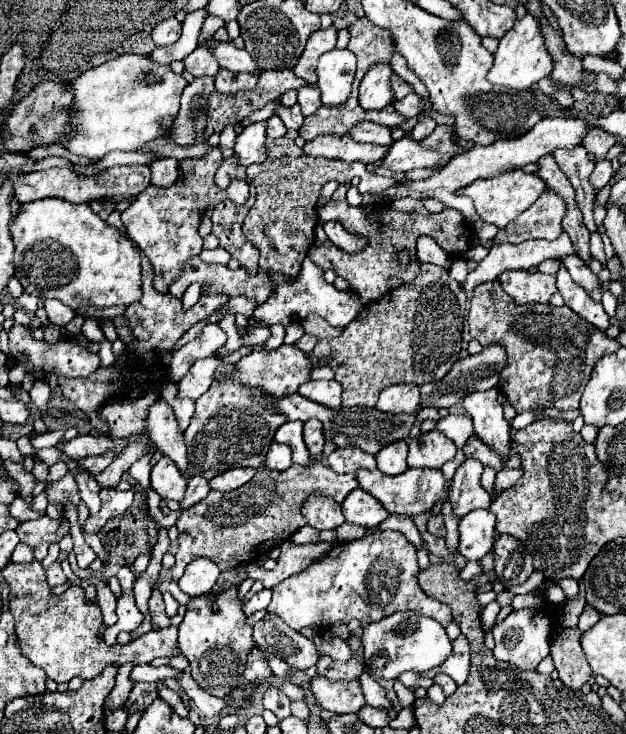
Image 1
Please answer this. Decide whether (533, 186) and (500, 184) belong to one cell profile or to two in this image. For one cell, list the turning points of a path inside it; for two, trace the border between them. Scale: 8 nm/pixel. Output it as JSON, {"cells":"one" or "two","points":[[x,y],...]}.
{"cells":"one","points":[[511,197]]}

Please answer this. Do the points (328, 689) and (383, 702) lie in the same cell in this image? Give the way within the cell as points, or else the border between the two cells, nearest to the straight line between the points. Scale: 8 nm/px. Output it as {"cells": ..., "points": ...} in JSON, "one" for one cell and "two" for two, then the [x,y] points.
{"cells":"two","points":[[360,678],[361,689],[363,690],[363,695],[365,696],[366,705]]}

